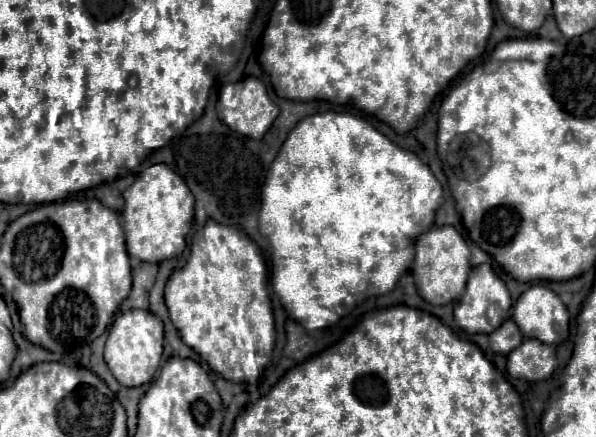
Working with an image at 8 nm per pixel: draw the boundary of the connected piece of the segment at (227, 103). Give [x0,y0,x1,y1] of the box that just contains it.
[216,77,278,139]

